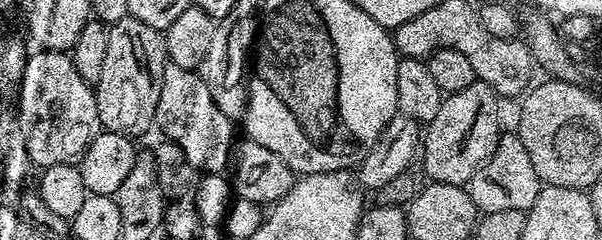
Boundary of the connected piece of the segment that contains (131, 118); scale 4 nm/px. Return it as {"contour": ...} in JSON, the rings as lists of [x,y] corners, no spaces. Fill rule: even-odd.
{"contour":[[[131,16],[120,19],[109,30],[108,55],[104,55],[104,71],[100,71],[96,86],[98,123],[111,133],[135,135],[156,121],[160,87],[168,64],[166,39],[159,30]]]}

